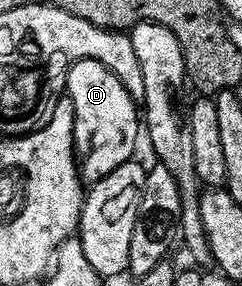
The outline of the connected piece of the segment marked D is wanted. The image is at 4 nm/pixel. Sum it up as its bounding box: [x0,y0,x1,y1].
[66,57,142,184]

